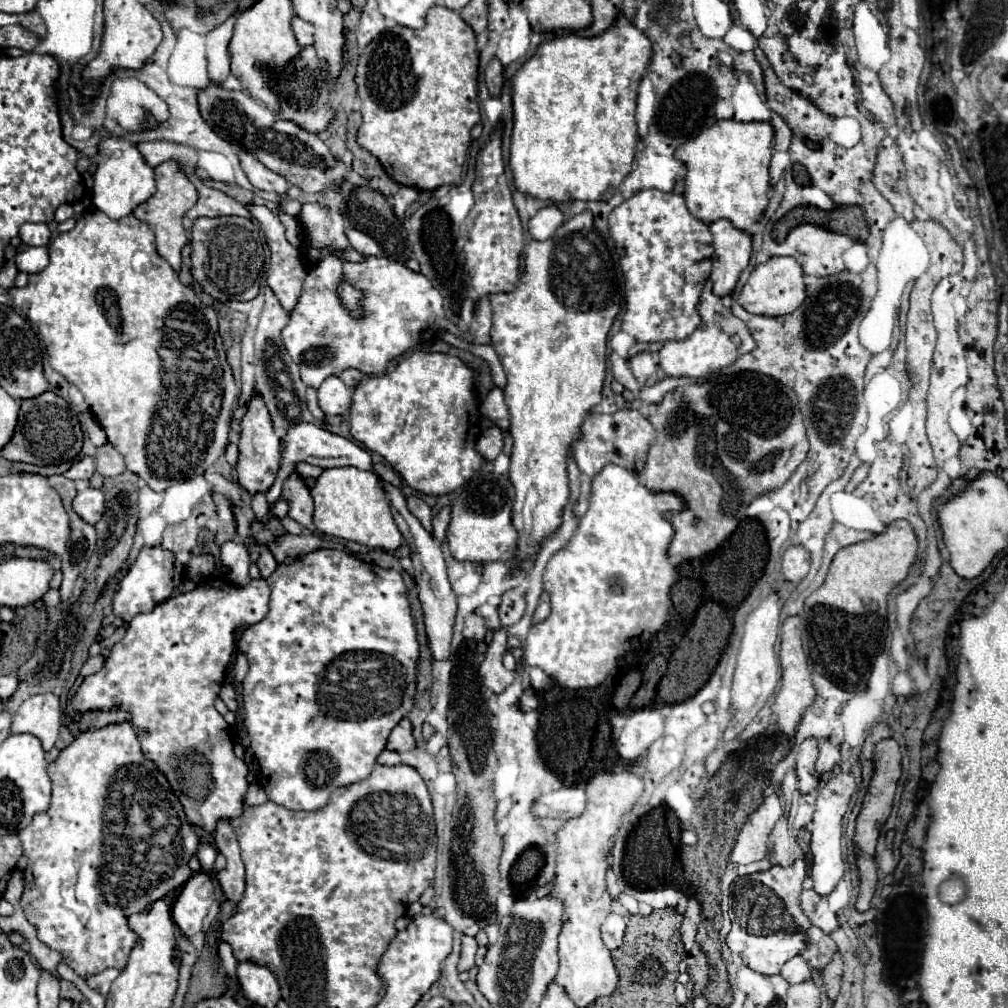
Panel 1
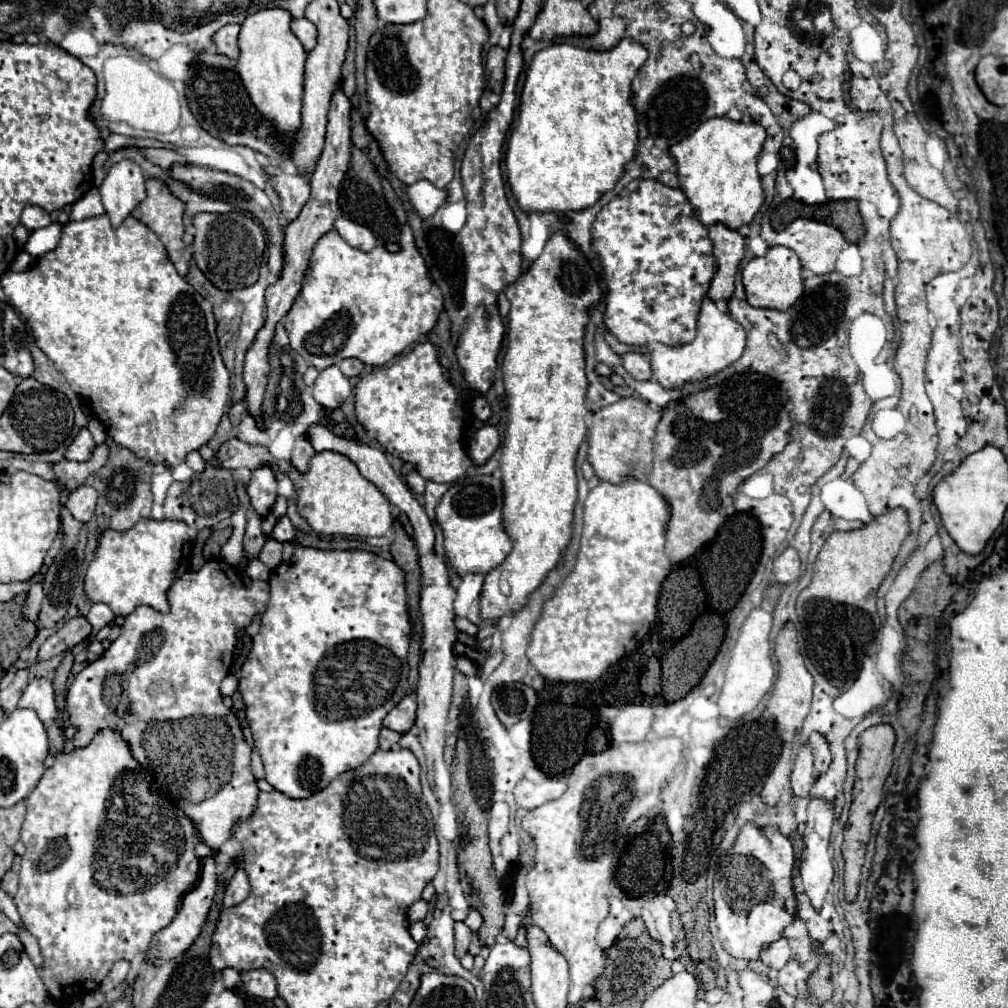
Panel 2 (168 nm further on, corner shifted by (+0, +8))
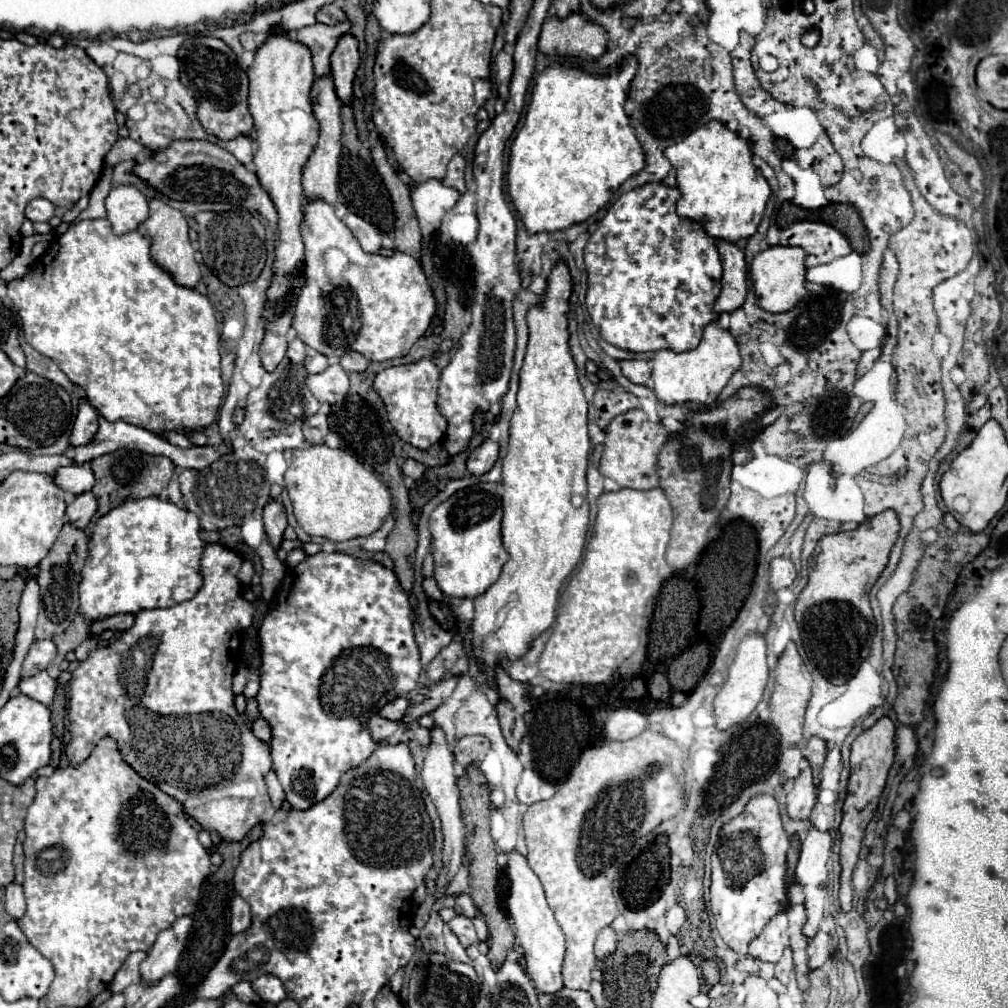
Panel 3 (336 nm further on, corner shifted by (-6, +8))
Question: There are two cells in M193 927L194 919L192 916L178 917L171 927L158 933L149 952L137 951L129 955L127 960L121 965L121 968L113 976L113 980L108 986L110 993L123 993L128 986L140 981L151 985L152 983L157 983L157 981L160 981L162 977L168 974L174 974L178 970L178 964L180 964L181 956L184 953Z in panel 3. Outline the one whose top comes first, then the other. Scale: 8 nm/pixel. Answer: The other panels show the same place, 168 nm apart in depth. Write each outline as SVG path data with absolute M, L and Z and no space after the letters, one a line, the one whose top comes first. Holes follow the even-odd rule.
M185 915L178 917L171 927L158 933L149 952L146 952L146 958L140 964L141 982L151 985L178 970L193 927L193 917Z
M137 951L129 955L127 960L121 965L121 968L117 970L108 986L110 993L123 993L128 986L140 982L142 980L140 964L145 958L146 952L144 951Z

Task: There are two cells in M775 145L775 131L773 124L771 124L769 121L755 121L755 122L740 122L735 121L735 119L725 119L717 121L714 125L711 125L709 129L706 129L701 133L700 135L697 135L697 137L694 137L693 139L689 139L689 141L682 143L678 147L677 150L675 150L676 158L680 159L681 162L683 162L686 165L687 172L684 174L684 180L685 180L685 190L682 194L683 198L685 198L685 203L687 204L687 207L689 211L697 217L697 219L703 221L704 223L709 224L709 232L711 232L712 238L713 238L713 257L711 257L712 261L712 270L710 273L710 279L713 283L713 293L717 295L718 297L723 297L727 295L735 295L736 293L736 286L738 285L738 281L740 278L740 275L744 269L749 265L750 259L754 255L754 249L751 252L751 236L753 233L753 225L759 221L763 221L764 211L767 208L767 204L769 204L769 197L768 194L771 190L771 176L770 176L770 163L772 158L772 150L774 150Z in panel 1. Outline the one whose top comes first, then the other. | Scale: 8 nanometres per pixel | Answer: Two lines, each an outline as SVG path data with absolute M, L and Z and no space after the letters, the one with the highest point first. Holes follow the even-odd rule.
M735 119L717 121L697 137L682 143L675 150L676 158L686 165L685 190L682 194L689 211L704 223L727 219L740 231L751 232L753 225L763 221L771 190L770 163L775 145L775 131L769 121L740 122Z
M727 219L712 221L709 232L714 249L710 273L713 293L718 297L735 295L740 275L754 255L754 249L751 252L753 233L740 231Z

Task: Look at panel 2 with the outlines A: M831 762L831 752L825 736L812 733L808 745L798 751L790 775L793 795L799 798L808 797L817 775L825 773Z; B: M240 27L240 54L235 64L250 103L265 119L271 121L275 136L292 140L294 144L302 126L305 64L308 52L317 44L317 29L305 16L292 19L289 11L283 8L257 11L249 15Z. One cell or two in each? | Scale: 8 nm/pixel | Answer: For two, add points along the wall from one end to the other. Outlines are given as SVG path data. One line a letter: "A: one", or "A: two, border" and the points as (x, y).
A: two, border (809, 745), (813, 757), (813, 769), (817, 774)
B: two, border (292, 19), (289, 24), (290, 30), (307, 52)

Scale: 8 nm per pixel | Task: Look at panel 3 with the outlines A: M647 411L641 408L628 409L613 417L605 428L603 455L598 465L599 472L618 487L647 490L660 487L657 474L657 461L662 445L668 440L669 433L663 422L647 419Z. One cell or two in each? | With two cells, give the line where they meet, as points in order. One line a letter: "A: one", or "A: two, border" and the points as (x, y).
A: one

